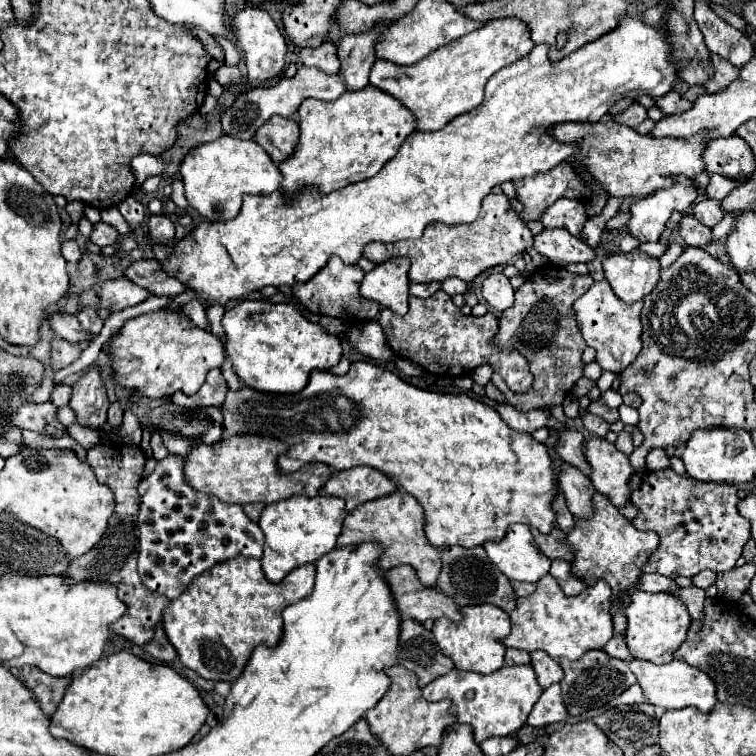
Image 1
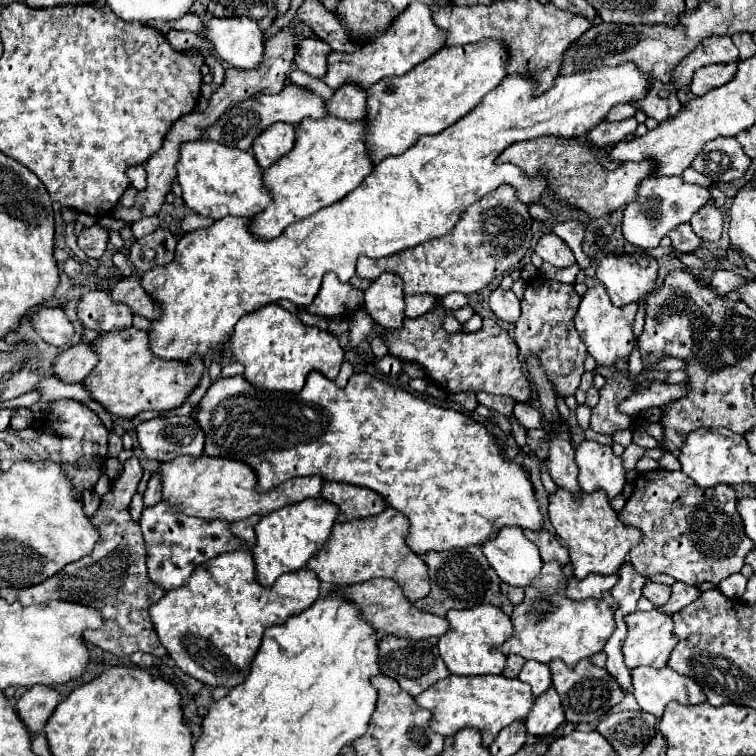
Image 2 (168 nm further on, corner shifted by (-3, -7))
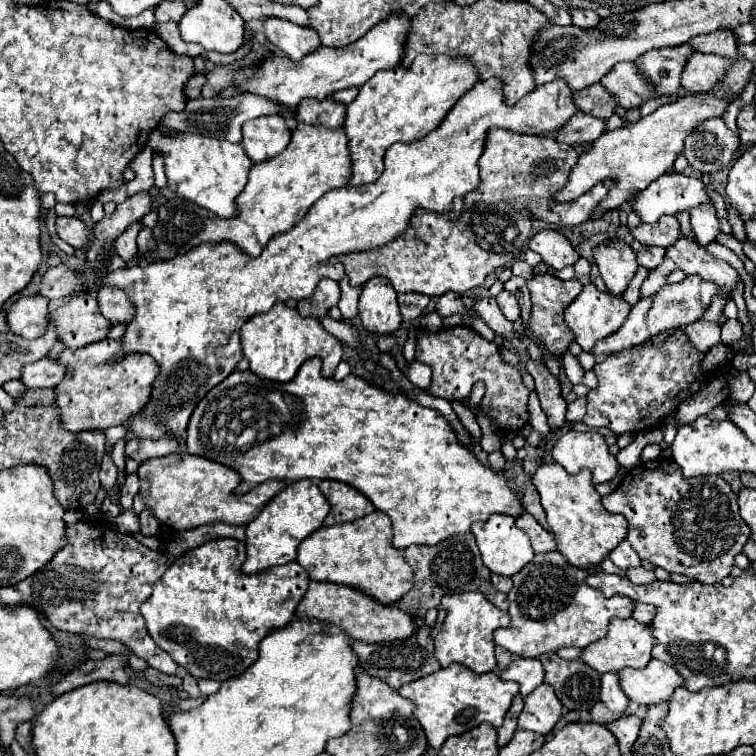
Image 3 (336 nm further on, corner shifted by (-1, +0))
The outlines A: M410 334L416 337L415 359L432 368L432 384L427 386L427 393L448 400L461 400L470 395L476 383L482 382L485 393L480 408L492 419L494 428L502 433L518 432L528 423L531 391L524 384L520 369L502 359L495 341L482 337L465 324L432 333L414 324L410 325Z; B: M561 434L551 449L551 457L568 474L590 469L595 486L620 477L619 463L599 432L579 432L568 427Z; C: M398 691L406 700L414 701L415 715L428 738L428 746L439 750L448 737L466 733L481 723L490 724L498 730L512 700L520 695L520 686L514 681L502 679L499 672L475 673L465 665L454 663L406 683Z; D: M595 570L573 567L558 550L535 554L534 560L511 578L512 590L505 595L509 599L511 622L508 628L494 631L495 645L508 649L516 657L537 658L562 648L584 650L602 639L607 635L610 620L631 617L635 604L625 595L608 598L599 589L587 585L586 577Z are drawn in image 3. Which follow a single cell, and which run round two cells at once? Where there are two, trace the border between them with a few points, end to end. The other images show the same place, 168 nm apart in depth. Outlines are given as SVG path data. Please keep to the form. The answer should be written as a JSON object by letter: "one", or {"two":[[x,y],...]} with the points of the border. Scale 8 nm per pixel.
{"A":"one","B":"one","C":"one","D":"one"}

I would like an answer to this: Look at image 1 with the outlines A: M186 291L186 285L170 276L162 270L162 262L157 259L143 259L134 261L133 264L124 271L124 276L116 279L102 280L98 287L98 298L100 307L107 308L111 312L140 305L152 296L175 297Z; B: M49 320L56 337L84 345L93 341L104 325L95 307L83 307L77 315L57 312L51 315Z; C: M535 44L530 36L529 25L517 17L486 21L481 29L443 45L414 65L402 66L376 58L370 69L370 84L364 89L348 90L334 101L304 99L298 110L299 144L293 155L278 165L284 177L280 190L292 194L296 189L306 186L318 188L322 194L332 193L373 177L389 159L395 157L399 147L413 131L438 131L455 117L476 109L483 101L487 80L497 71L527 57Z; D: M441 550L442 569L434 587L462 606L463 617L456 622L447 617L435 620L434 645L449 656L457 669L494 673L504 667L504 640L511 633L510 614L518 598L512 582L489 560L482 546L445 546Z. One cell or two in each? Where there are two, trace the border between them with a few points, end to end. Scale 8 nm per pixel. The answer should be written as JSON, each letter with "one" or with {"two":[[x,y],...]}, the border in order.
{"A":{"two":[[124,276],[146,288],[152,295]]},"B":{"two":[[76,315],[81,327],[91,332],[94,336]]},"C":{"two":[[370,84],[395,96],[408,108],[415,117],[416,129]]},"D":{"two":[[462,607],[466,604],[473,605],[487,602],[499,606],[509,614]]}}

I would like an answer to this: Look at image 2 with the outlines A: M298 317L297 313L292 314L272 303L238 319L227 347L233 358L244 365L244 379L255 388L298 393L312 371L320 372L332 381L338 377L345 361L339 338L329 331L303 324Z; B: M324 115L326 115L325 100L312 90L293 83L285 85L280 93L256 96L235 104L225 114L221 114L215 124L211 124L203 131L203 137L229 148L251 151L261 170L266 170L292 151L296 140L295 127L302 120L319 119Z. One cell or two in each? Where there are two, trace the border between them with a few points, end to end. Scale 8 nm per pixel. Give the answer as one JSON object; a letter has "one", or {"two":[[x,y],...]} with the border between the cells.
{"A":"one","B":{"two":[[294,127],[283,121],[272,123],[253,140],[250,147],[251,150]]}}

